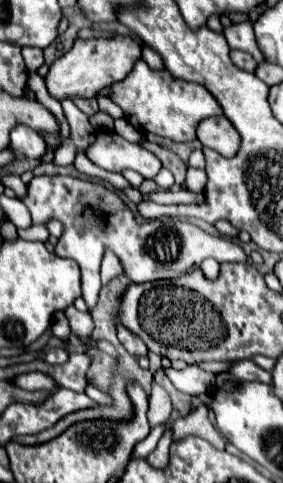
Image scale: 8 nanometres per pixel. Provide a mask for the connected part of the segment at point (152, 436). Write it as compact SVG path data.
M158 425L158 427L150 429L148 437L146 437L146 439L142 439L142 441L134 447L134 451L132 451L132 457L130 457L130 459L146 459L146 455L156 447L158 439L162 437L162 433L164 433L164 427L162 427L162 425Z

